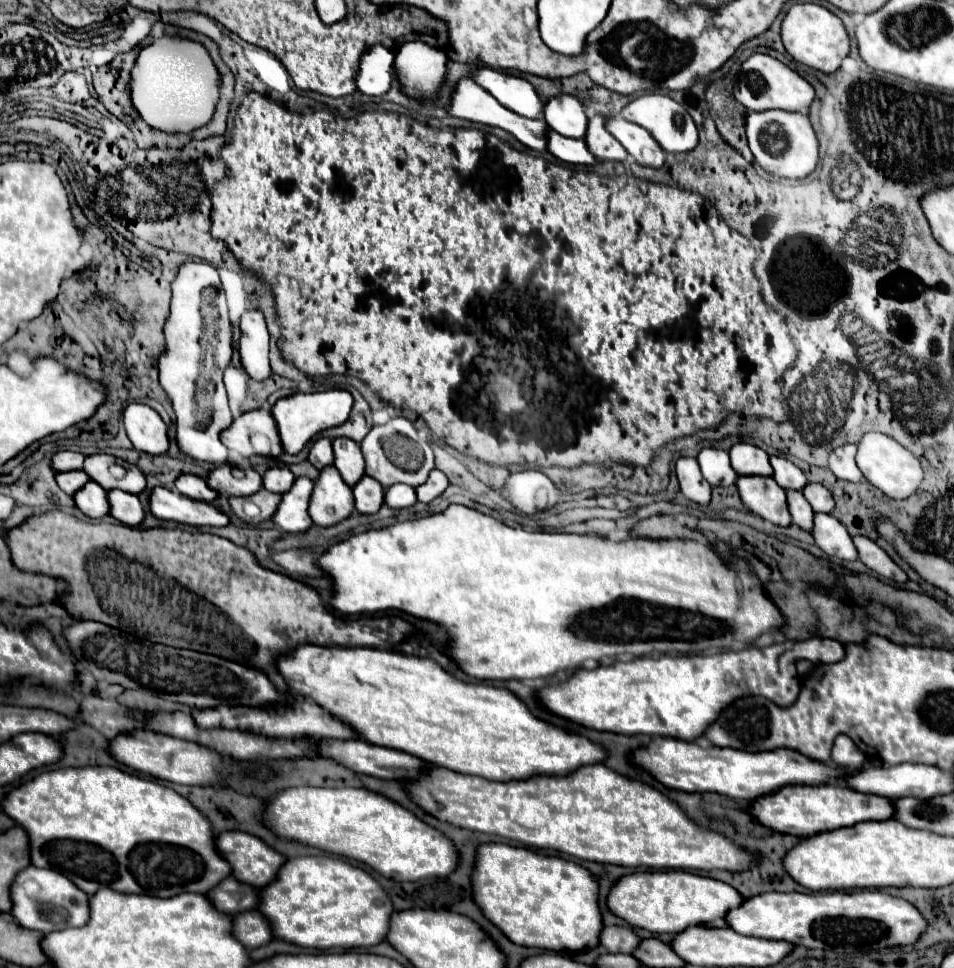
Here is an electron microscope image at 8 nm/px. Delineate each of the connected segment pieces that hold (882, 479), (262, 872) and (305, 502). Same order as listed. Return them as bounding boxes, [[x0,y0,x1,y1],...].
[[855,432,923,500],[215,832,285,888],[273,476,315,532]]

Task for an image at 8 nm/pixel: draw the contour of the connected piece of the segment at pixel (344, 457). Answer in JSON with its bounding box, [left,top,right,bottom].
[333,438,365,486]

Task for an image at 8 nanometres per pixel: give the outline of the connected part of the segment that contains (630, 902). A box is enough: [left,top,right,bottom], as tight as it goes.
[607,870,743,934]

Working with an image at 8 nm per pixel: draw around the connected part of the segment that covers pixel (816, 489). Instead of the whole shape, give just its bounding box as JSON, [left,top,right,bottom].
[803,484,833,514]

